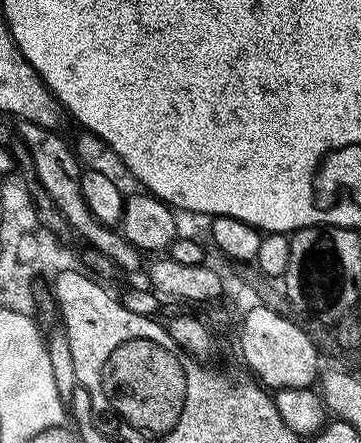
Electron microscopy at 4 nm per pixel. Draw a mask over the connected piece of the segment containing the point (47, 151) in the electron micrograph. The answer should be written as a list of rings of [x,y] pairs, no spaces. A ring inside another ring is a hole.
[[[20,120],[16,127],[17,135],[30,148],[31,158],[35,164],[36,178],[47,190],[47,194],[54,204],[58,205],[58,210],[62,212],[67,220],[69,229],[75,232],[88,244],[100,253],[107,254],[111,258],[113,265],[117,269],[124,269],[128,272],[136,271],[140,266],[141,253],[125,240],[117,229],[103,226],[89,210],[85,198],[81,192],[80,173],[81,165],[73,147],[66,144],[65,140],[58,136],[57,131],[48,130],[26,120]]]

